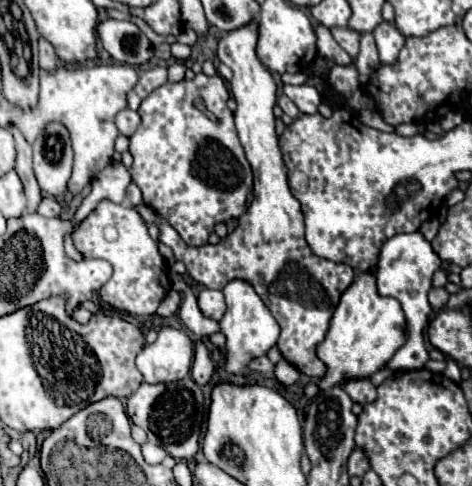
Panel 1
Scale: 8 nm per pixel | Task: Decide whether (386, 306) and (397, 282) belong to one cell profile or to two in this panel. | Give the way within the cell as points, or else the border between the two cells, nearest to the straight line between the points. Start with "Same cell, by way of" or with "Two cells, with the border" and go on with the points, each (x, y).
Two cells, with the border (372, 272), (376, 278), (378, 295), (397, 299), (402, 306), (402, 311), (404, 311), (407, 321), (407, 340), (396, 351), (396, 354), (385, 367)

